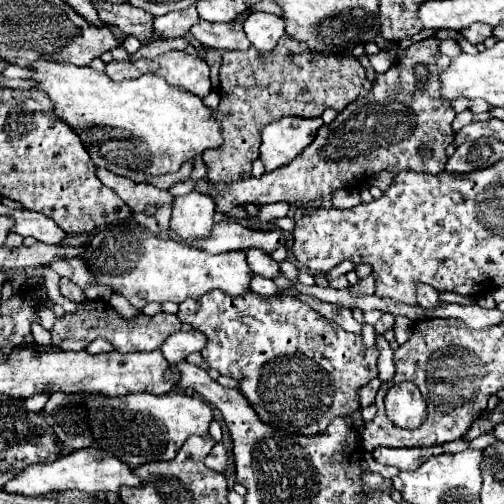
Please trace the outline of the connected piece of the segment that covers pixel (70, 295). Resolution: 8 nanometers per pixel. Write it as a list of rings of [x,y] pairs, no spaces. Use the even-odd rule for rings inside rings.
[[[66,278],[60,280],[60,292],[62,292],[68,300],[72,300],[72,302],[76,302],[76,304],[82,304],[82,302],[86,300],[84,292],[80,292],[80,288],[76,288],[76,284],[72,284],[72,282],[66,280]]]

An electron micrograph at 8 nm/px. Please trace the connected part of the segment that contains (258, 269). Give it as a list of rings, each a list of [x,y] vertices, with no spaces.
[[[256,248],[246,250],[246,260],[248,260],[248,264],[250,264],[250,268],[252,268],[254,274],[260,274],[260,276],[266,276],[266,278],[274,278],[280,272],[278,262],[274,262],[262,250],[256,250]]]

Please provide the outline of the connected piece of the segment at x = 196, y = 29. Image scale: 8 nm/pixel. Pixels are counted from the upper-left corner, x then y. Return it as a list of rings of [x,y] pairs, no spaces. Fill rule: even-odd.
[[[198,20],[190,28],[190,34],[202,46],[210,46],[214,50],[248,50],[250,46],[242,30],[242,24],[236,20],[232,24],[212,24],[212,22]]]

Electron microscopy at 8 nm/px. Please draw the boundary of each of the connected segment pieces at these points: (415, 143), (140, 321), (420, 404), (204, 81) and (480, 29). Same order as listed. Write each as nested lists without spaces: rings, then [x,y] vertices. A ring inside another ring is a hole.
[[[426,38],[412,44],[406,50],[406,60],[392,64],[390,72],[378,74],[374,80],[374,88],[364,98],[348,104],[332,124],[320,126],[314,142],[304,148],[304,152],[296,156],[296,160],[272,172],[266,172],[262,178],[248,178],[236,184],[216,184],[216,188],[220,188],[220,196],[214,198],[216,210],[228,212],[234,206],[246,202],[262,206],[284,200],[300,206],[302,202],[310,200],[330,200],[334,190],[354,188],[364,178],[372,178],[382,170],[390,170],[394,174],[402,170],[428,174],[444,172],[444,164],[448,160],[444,150],[454,136],[450,124],[456,112],[450,104],[436,96],[436,80],[424,82],[422,90],[416,76],[416,66],[420,64],[426,66],[430,72],[434,70],[436,54],[436,38]],[[396,80],[400,80],[400,92],[392,92],[392,88],[396,88]],[[420,148],[428,148],[432,156],[422,158],[418,154]]]
[[[86,300],[76,312],[68,312],[60,318],[56,318],[50,334],[52,334],[52,344],[50,348],[56,350],[86,350],[86,346],[90,342],[94,342],[96,338],[104,338],[108,340],[116,352],[152,352],[156,348],[160,348],[160,344],[174,332],[178,332],[182,328],[182,322],[178,320],[176,314],[166,314],[160,312],[156,316],[136,316],[132,320],[126,320],[122,316],[118,316],[112,306],[104,300]]]
[[[414,382],[394,384],[386,392],[386,416],[400,428],[416,428],[426,420],[426,404]]]
[[[170,50],[170,52],[160,54],[158,58],[152,58],[152,60],[142,58],[132,64],[138,66],[138,74],[154,72],[158,76],[164,76],[168,84],[182,86],[184,90],[190,90],[192,94],[200,98],[210,94],[208,64],[182,50]]]
[[[470,26],[470,28],[464,28],[460,34],[464,38],[468,38],[472,44],[480,44],[492,34],[492,28],[488,28],[488,26]]]

